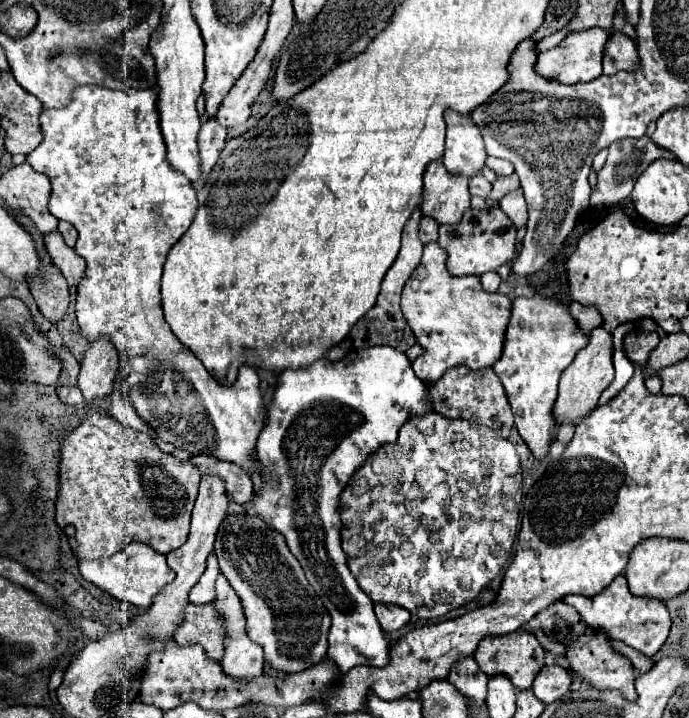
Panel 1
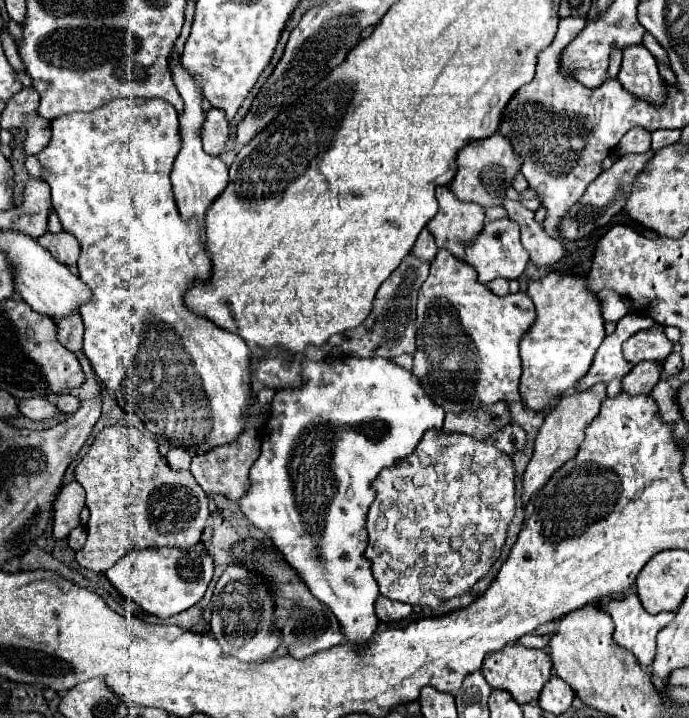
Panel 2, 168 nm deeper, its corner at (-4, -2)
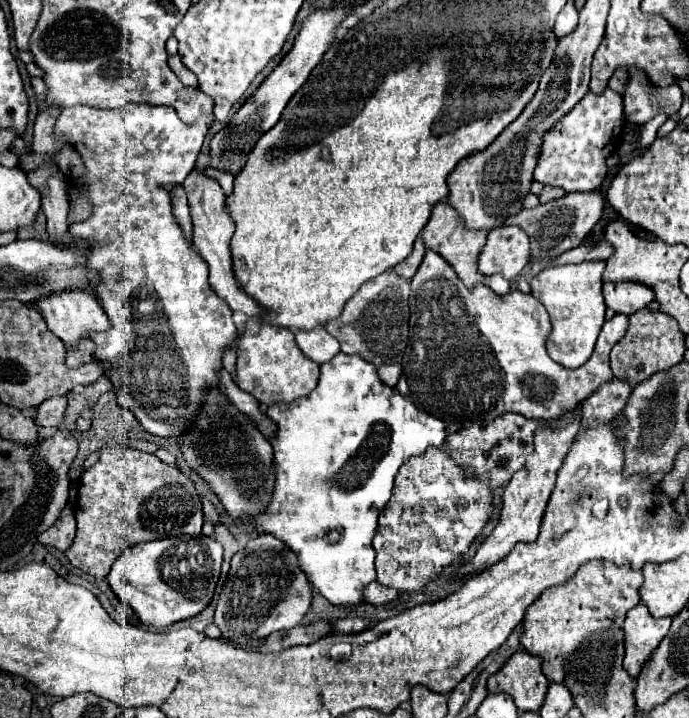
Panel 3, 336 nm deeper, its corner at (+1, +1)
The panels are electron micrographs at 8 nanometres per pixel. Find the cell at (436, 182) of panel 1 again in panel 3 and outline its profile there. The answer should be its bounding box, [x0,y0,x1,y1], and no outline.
[422,203,488,289]

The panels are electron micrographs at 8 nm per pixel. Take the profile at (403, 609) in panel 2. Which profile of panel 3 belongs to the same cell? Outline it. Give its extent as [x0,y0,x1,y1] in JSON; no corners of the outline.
[364,581,398,605]

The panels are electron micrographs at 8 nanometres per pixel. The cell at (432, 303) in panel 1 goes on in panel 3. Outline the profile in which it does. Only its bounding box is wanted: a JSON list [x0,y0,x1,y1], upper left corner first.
[396,249,628,425]

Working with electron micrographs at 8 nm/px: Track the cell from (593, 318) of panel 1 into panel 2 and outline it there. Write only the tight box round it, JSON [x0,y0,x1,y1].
[597,290,631,322]

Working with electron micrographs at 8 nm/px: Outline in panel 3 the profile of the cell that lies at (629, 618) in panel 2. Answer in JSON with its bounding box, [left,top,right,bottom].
[624,605,672,677]

